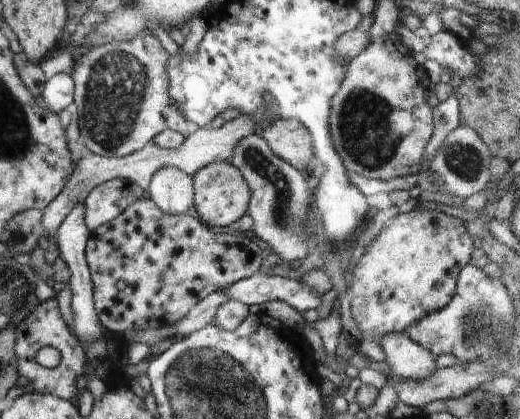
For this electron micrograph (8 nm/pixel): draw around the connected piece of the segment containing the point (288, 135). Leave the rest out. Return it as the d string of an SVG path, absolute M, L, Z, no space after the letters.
M277 120L263 129L259 135L277 156L296 170L306 173L314 153L309 130L299 120Z

